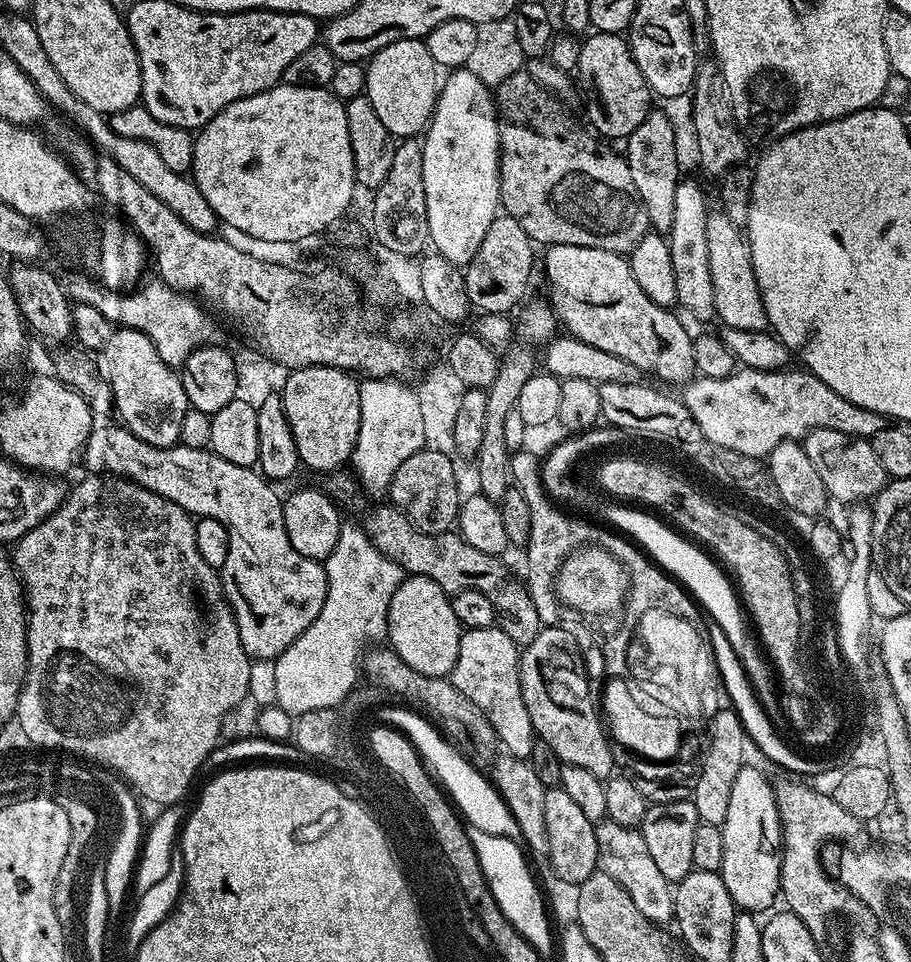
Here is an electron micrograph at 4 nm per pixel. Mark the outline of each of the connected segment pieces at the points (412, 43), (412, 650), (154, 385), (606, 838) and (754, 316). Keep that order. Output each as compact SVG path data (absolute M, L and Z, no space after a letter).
M423 39L399 40L375 52L366 67L366 95L386 130L390 130L393 138L419 137L431 121L442 83L442 69L434 54L430 54L427 43Z
M409 575L400 583L398 590L394 590L394 598L388 607L386 636L387 639L392 639L392 644L396 647L393 648L395 655L405 660L418 674L447 677L452 667L456 665L461 635L462 625L460 619L454 614L449 593L444 592L442 586L438 586L438 582L425 576Z
M117 327L112 345L106 353L107 379L112 385L115 407L124 416L141 416L152 428L176 436L184 424L184 415L190 412L188 395L177 369L171 368L160 357L154 342L133 328Z
M605 819L596 824L596 841L600 855L599 871L610 875L614 881L625 888L646 919L660 926L664 926L667 920L671 921L674 916L673 885L666 878L662 878L662 873L658 871L658 866L654 863L654 858L650 858L650 850L640 831Z
M722 210L709 211L706 218L706 246L710 249L710 278L714 278L716 320L724 328L762 332L769 327L766 306L754 278L752 255L745 233Z

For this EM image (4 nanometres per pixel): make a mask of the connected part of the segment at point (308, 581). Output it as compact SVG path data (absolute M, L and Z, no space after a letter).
M93 419L92 433L82 453L83 463L88 463L92 472L102 471L105 464L113 477L133 480L182 506L182 510L214 518L240 539L244 560L231 561L228 602L236 613L242 646L249 657L275 661L315 622L328 597L328 574L323 563L298 554L290 546L282 496L255 467L226 462L207 447L159 448L147 444L130 429L108 422Z

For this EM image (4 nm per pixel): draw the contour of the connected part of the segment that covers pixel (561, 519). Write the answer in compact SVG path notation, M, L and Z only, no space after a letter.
M534 498L528 504L528 566L532 573L528 576L526 587L534 599L534 604L542 612L548 612L558 605L555 589L555 575L559 572L568 549L575 550L583 545L590 536L588 526L580 519L568 516L544 498Z

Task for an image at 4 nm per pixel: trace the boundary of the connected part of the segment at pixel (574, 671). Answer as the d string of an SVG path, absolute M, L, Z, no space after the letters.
M541 627L538 638L520 653L520 681L533 733L548 743L551 755L561 765L573 764L601 778L613 775L613 745L606 735L597 701L592 701L580 648L566 629Z

